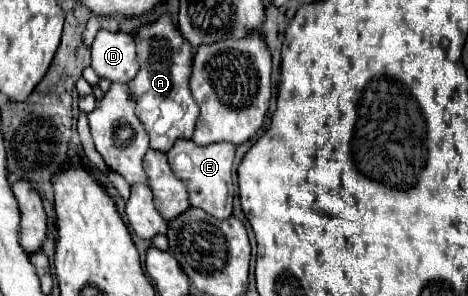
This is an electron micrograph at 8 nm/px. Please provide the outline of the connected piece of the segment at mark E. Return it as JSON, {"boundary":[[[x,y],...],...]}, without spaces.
{"boundary":[[[176,140],[174,146],[166,152],[172,172],[186,184],[190,194],[190,204],[202,208],[218,220],[226,220],[232,214],[234,184],[232,184],[232,162],[234,162],[234,144],[218,142],[208,146],[198,146],[192,140]]]}

